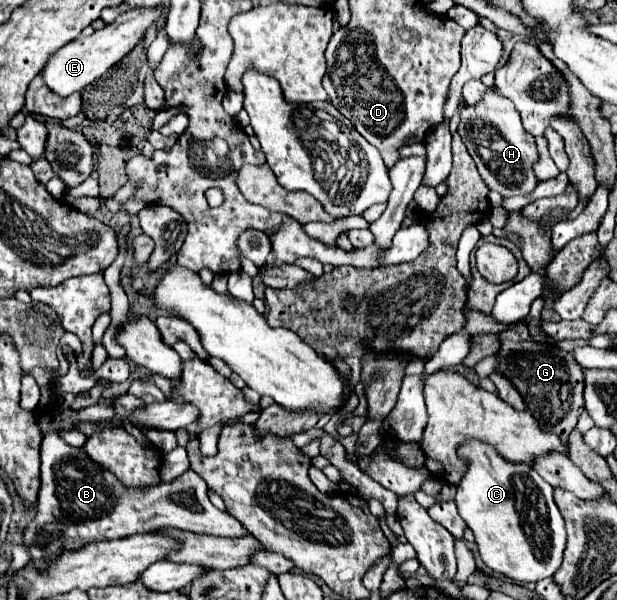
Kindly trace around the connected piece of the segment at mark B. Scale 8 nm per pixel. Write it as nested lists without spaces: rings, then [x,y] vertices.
[[[50,432],[42,440],[40,448],[42,456],[42,486],[38,494],[38,514],[36,518],[28,524],[24,530],[24,542],[30,548],[30,556],[34,560],[50,560],[52,554],[60,552],[62,548],[80,548],[88,542],[94,540],[114,540],[114,538],[124,538],[132,534],[144,534],[144,532],[156,532],[160,528],[178,528],[178,530],[188,530],[196,534],[210,534],[210,536],[224,536],[224,538],[240,538],[240,536],[252,536],[242,522],[238,522],[234,516],[220,512],[208,498],[208,488],[206,482],[192,470],[188,468],[178,480],[170,484],[158,484],[154,488],[146,490],[126,490],[118,480],[106,472],[104,468],[96,468],[96,464],[82,452],[82,448],[72,448],[68,446],[58,432]]]

